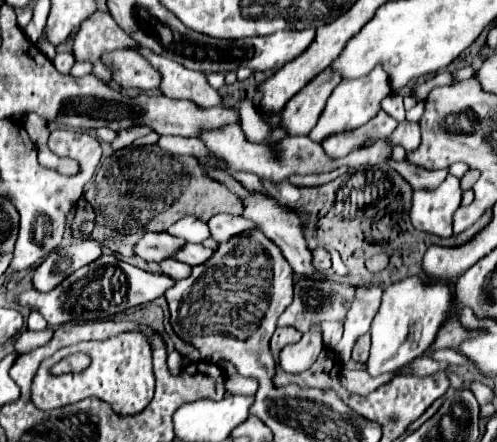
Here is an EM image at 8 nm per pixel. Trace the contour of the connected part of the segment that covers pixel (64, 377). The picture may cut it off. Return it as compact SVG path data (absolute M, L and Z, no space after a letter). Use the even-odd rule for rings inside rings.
M122 332L108 340L80 342L74 346L66 346L40 364L40 368L34 376L34 384L32 384L32 400L38 408L50 410L50 408L58 408L62 404L74 404L88 396L96 396L96 398L108 402L118 414L136 414L136 412L142 412L150 404L150 400L154 396L152 350L150 350L148 340L142 334ZM76 352L84 352L90 356L90 366L84 372L68 372L68 374L60 374L60 376L54 376L50 372L56 362L60 362L62 358L76 354Z

